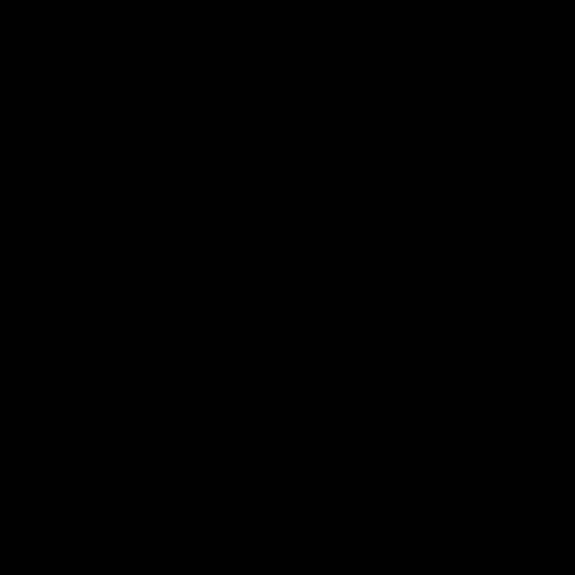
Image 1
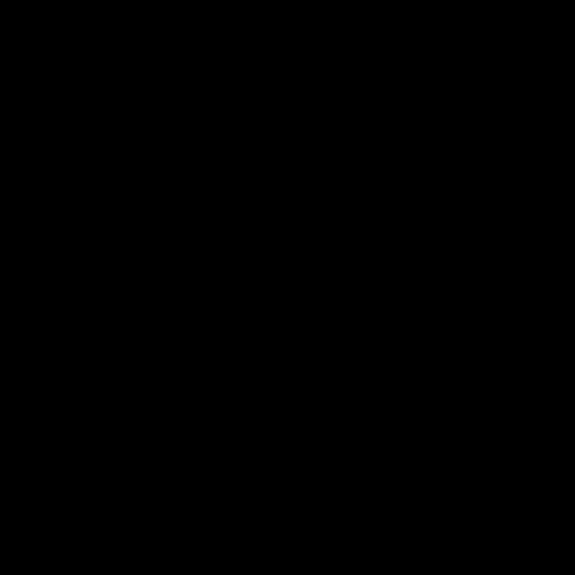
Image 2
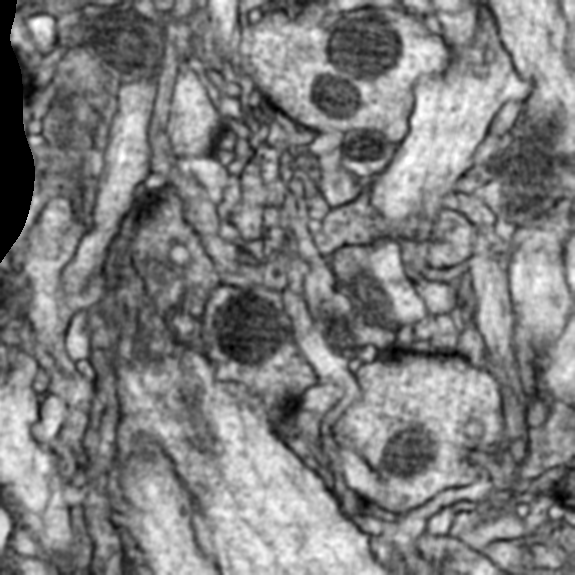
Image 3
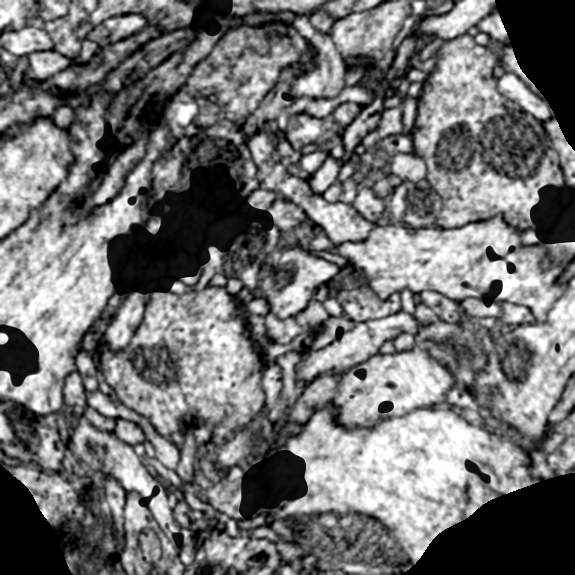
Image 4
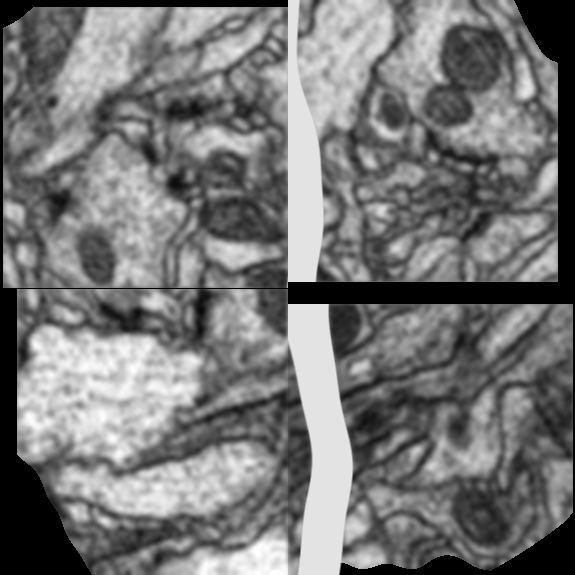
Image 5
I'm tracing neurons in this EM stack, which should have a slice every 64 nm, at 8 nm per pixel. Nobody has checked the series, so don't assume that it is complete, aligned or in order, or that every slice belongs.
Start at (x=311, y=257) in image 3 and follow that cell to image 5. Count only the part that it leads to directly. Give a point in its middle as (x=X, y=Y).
(x=387, y=211)

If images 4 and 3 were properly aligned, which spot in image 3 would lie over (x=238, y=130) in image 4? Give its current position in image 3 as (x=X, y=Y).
(x=221, y=284)

